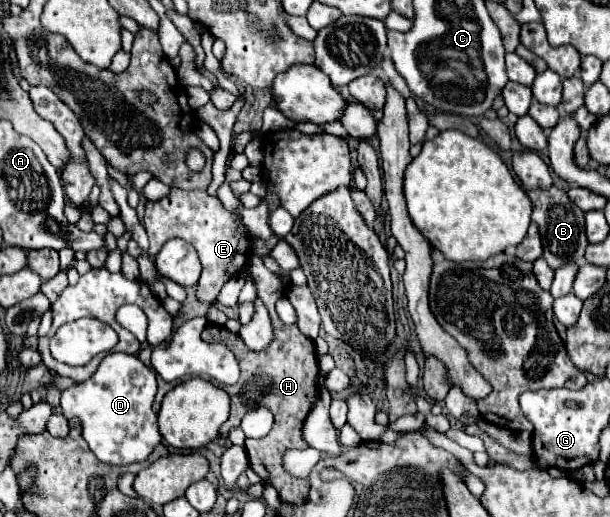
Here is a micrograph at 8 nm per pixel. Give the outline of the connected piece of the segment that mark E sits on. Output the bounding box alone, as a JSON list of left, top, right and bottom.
[142,187,250,325]

